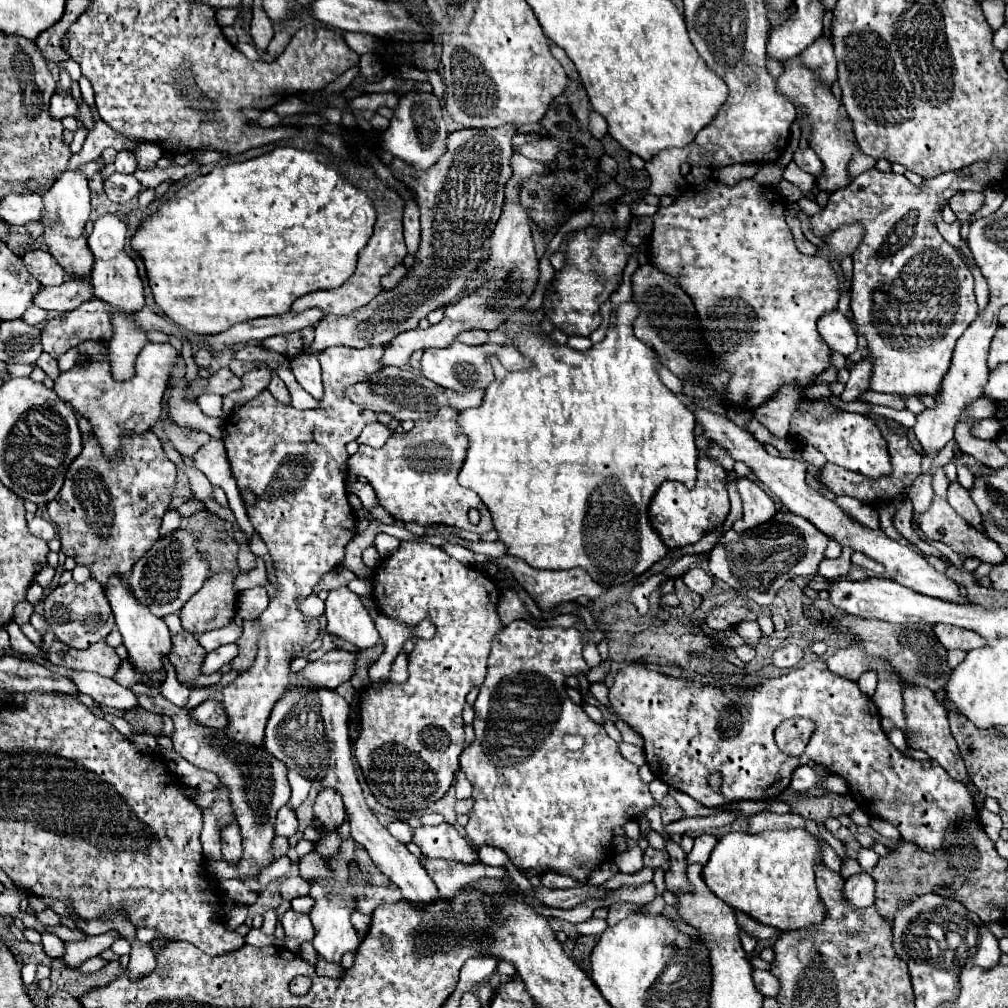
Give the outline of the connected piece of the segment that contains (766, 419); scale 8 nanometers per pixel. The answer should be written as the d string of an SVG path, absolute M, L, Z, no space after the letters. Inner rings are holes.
M783 384L773 398L769 398L765 404L753 408L753 418L757 418L771 434L779 438L787 438L789 422L793 418L793 412L797 410L799 402L799 384Z

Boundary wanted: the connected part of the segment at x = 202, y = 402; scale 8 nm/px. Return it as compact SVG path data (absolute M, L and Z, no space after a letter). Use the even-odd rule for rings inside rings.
M201 394L197 398L197 404L205 416L223 416L221 396L217 396L217 394Z

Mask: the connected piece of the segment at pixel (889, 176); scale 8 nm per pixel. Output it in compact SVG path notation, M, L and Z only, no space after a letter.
M1003 160L977 162L961 172L947 172L925 180L921 186L913 186L905 176L895 172L879 172L871 168L857 176L849 186L833 192L827 206L811 216L811 228L815 236L823 236L845 222L859 222L865 226L865 238L853 254L853 288L851 288L851 312L857 324L857 332L865 336L871 352L871 390L901 394L901 396L931 396L937 398L941 382L951 366L951 356L957 338L977 318L977 302L973 294L973 276L963 264L957 250L943 240L935 226L935 212L943 200L949 200L961 190L985 190L993 180L999 180L1007 164Z

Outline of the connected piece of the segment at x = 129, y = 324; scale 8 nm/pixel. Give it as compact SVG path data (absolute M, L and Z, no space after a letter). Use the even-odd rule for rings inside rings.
M113 316L115 334L109 342L109 352L113 356L113 376L117 380L125 380L125 376L133 376L133 360L141 344L145 344L147 336L141 332L129 316Z

